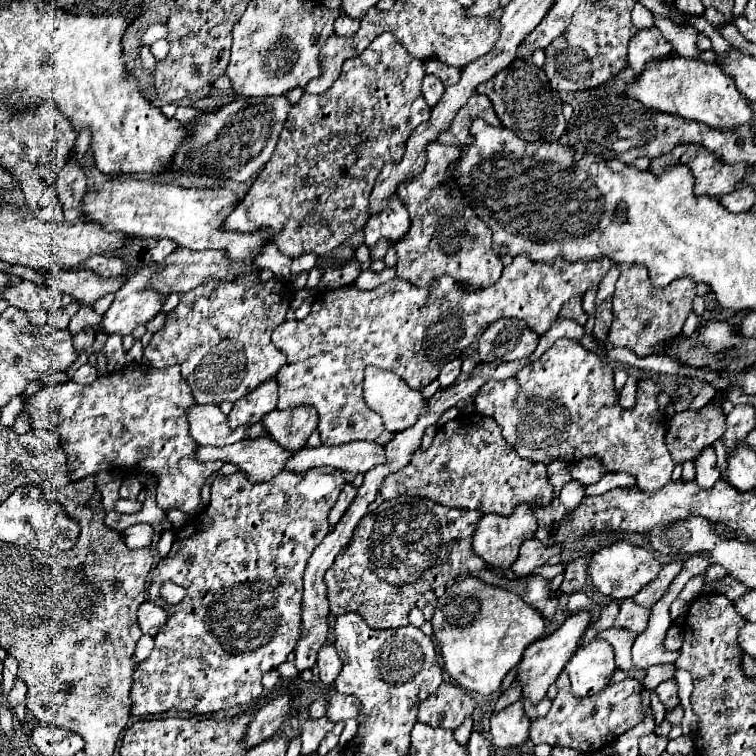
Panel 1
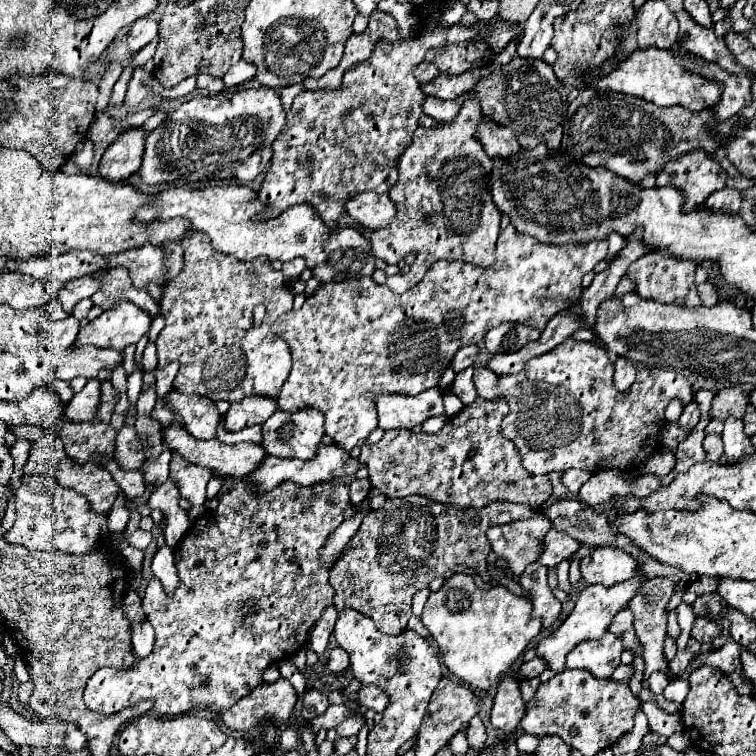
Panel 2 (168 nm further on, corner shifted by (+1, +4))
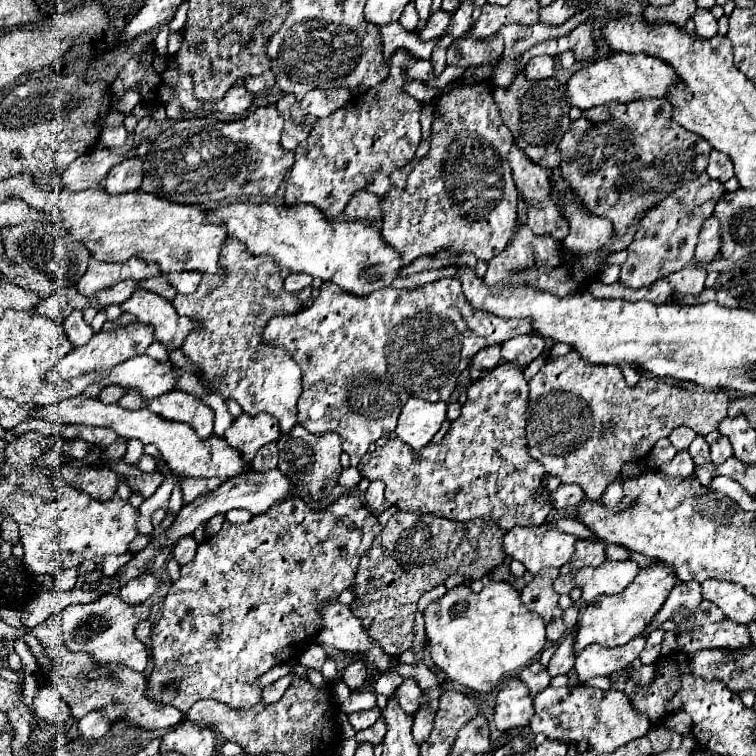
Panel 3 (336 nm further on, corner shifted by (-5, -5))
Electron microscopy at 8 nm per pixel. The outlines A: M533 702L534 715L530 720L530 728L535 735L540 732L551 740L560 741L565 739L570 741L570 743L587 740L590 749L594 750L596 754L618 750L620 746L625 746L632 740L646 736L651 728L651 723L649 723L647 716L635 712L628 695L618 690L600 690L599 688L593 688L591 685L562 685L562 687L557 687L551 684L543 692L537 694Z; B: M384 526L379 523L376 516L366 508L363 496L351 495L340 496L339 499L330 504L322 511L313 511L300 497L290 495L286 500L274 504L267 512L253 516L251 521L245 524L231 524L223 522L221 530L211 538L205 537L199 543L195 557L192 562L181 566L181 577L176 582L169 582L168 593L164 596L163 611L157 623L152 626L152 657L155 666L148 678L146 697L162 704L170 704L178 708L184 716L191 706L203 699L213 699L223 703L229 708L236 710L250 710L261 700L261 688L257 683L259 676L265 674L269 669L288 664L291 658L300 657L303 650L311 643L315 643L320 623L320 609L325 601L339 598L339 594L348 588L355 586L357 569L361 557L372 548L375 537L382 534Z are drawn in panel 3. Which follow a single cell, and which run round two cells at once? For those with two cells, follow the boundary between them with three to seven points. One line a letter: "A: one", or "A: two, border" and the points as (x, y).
A: one
B: one

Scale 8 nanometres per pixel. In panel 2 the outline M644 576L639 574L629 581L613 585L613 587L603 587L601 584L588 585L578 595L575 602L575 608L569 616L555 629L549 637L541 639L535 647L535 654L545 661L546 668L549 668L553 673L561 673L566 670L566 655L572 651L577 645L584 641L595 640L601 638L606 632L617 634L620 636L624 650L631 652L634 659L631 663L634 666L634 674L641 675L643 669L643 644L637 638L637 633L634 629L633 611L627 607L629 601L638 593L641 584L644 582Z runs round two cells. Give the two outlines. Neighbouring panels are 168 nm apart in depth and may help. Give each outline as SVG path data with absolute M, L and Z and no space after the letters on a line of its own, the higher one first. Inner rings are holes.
M639 574L629 581L613 585L613 587L603 587L601 584L588 585L578 595L575 602L575 608L569 616L555 629L549 637L541 639L535 647L535 654L545 661L546 668L549 668L553 673L561 673L566 670L566 655L572 651L577 645L584 641L595 640L601 638L603 634L608 632L609 624L613 620L613 616L627 607L629 601L638 593L641 584L644 582L644 576Z
M624 607L613 616L611 624L609 624L608 632L620 636L624 650L631 652L634 659L631 663L634 666L634 674L641 675L643 669L643 644L637 638L637 633L634 629L633 611L629 607Z

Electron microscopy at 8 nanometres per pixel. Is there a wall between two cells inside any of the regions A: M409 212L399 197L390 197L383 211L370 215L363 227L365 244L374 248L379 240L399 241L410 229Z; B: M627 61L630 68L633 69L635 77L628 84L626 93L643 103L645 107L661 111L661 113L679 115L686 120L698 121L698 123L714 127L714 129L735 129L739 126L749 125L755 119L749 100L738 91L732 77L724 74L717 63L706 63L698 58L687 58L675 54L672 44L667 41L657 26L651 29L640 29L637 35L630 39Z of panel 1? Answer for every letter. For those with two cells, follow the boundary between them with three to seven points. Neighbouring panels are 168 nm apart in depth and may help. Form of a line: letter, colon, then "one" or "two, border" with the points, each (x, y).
A: one
B: two, border (673, 53), (667, 56), (652, 58), (635, 76)

